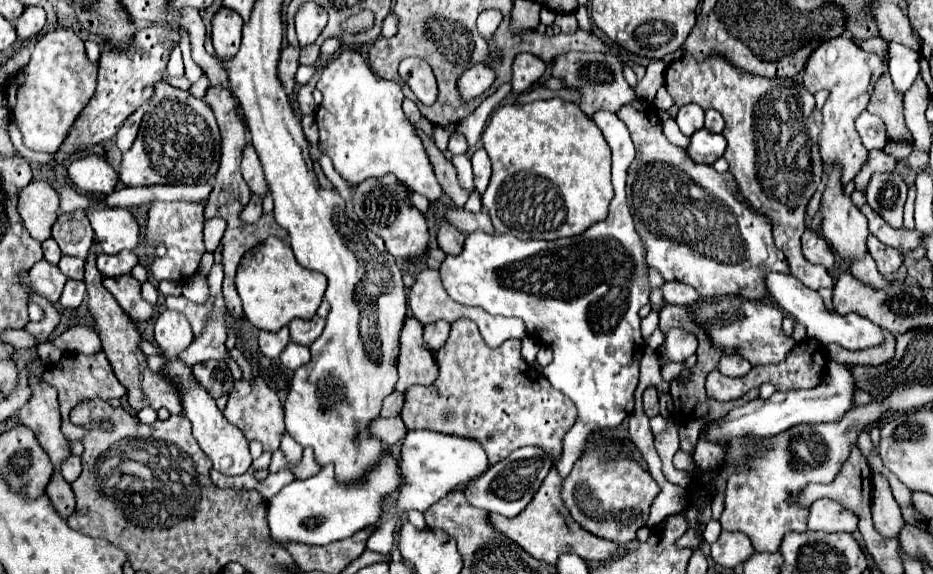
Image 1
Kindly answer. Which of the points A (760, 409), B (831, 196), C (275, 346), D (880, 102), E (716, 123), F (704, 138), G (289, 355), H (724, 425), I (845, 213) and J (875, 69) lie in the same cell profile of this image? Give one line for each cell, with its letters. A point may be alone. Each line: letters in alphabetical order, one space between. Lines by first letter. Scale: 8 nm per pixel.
A H
B I
C
D
E
F
G
J

